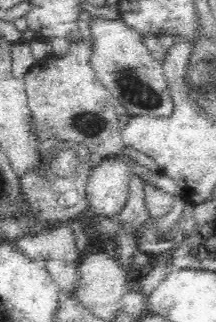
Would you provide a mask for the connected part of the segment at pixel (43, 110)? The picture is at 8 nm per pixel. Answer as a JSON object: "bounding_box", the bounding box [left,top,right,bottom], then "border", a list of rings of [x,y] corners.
{"bounding_box":[25,39,127,157],"border":[[[83,39],[81,43],[71,43],[67,57],[45,59],[31,67],[25,75],[25,87],[29,97],[29,107],[33,111],[35,133],[41,141],[75,141],[77,145],[87,145],[91,153],[99,157],[121,157],[127,147],[121,135],[123,117],[115,113],[117,99],[101,83],[95,69],[91,67],[93,47]]]}

